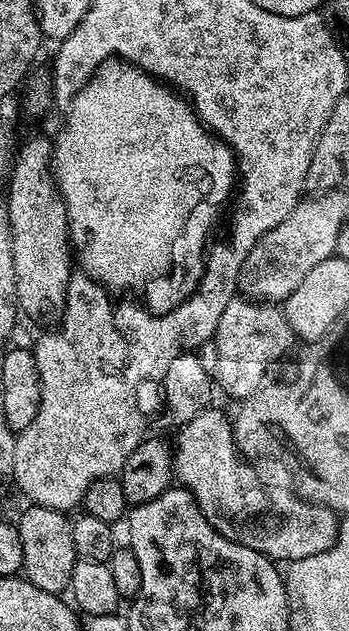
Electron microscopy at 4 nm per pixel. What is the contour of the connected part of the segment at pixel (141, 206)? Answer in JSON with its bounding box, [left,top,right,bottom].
[50,59,236,292]

